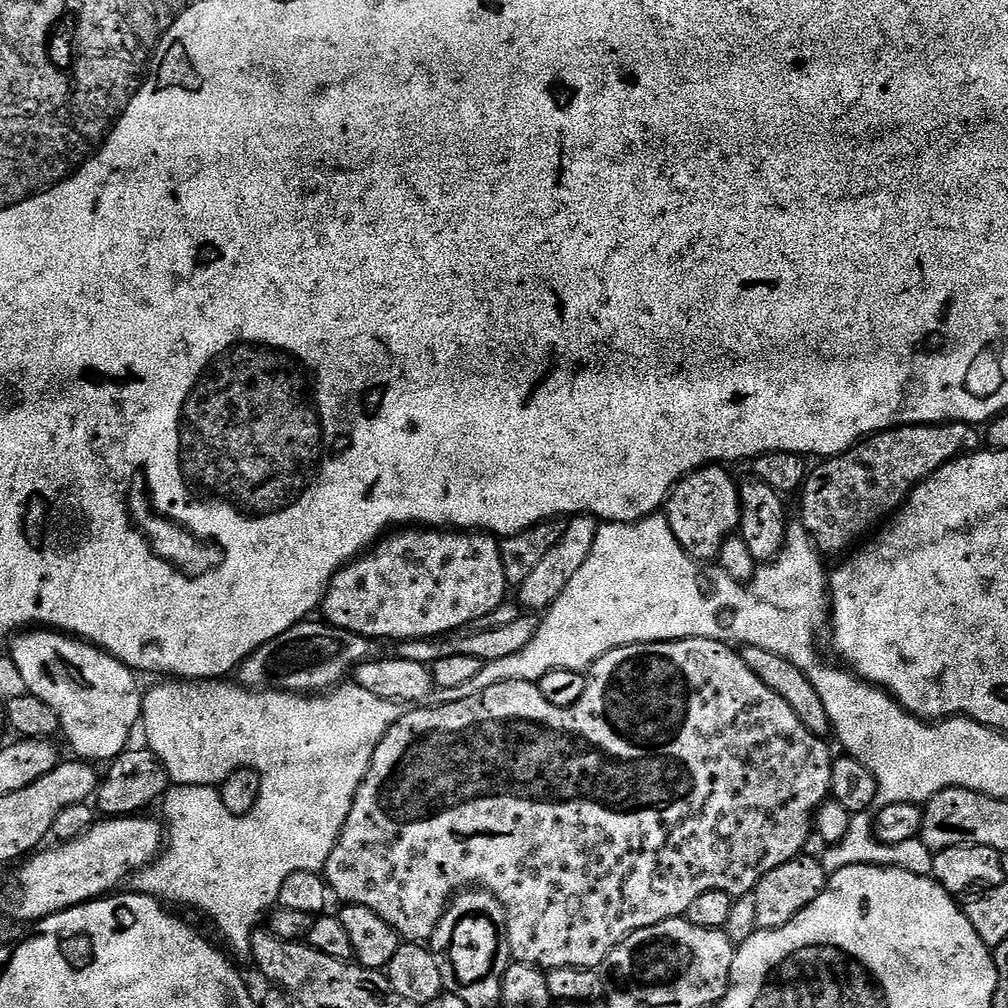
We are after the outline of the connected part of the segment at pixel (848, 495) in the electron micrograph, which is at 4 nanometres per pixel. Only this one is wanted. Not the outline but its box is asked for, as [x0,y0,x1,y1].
[798,424,982,557]

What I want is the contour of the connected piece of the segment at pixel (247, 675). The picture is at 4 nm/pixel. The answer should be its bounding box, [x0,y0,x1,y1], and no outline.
[239,622,374,694]

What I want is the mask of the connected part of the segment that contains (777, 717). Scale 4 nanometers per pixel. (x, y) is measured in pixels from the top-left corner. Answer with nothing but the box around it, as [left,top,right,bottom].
[322,640,834,970]

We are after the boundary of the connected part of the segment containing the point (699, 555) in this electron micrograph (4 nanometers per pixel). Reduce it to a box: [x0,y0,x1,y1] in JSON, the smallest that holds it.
[666,464,740,562]

